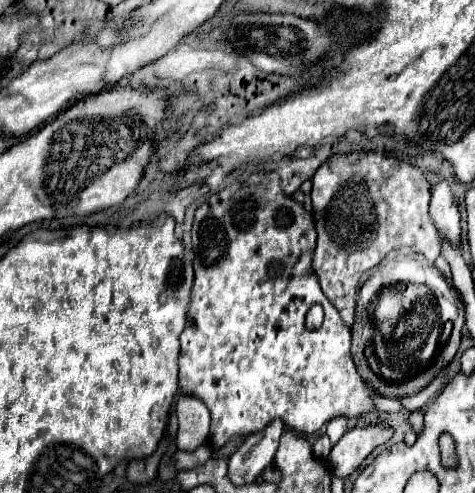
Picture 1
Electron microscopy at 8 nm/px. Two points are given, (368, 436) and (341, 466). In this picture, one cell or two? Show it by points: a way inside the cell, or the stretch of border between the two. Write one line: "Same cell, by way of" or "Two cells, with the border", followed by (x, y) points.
Same cell, by way of (351, 448)

